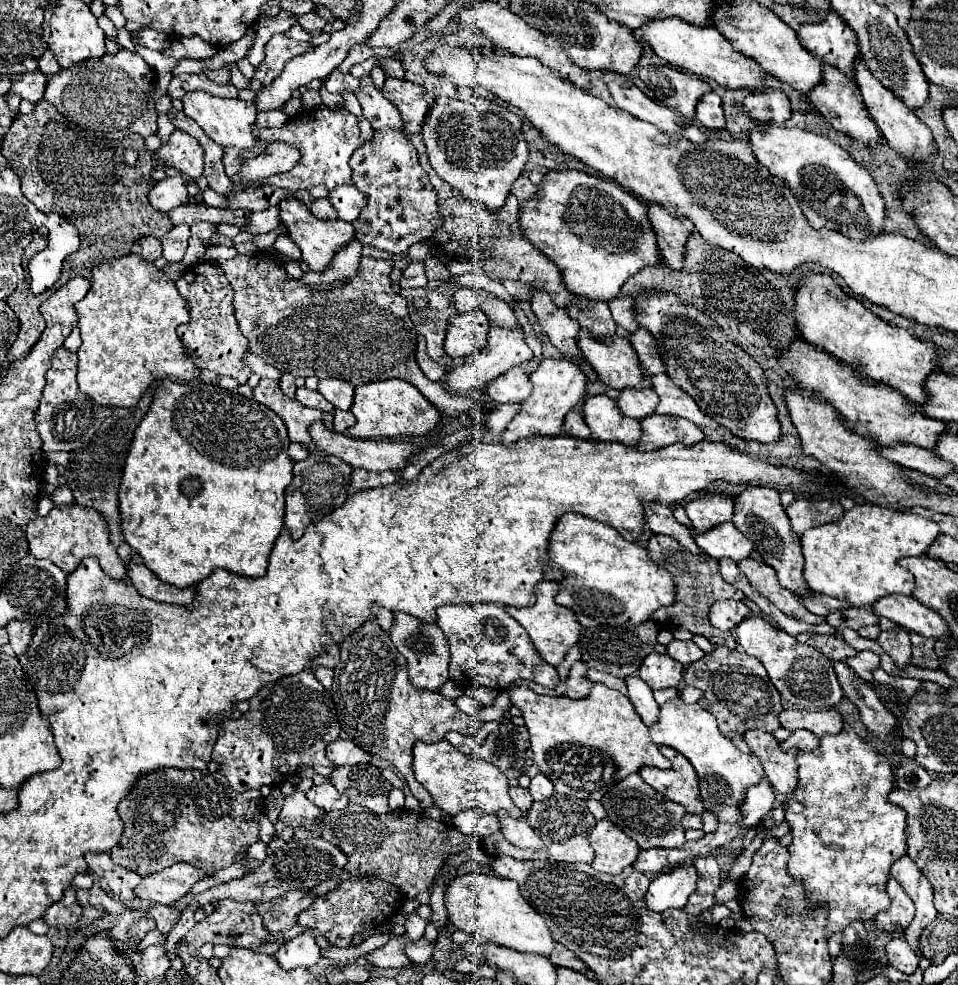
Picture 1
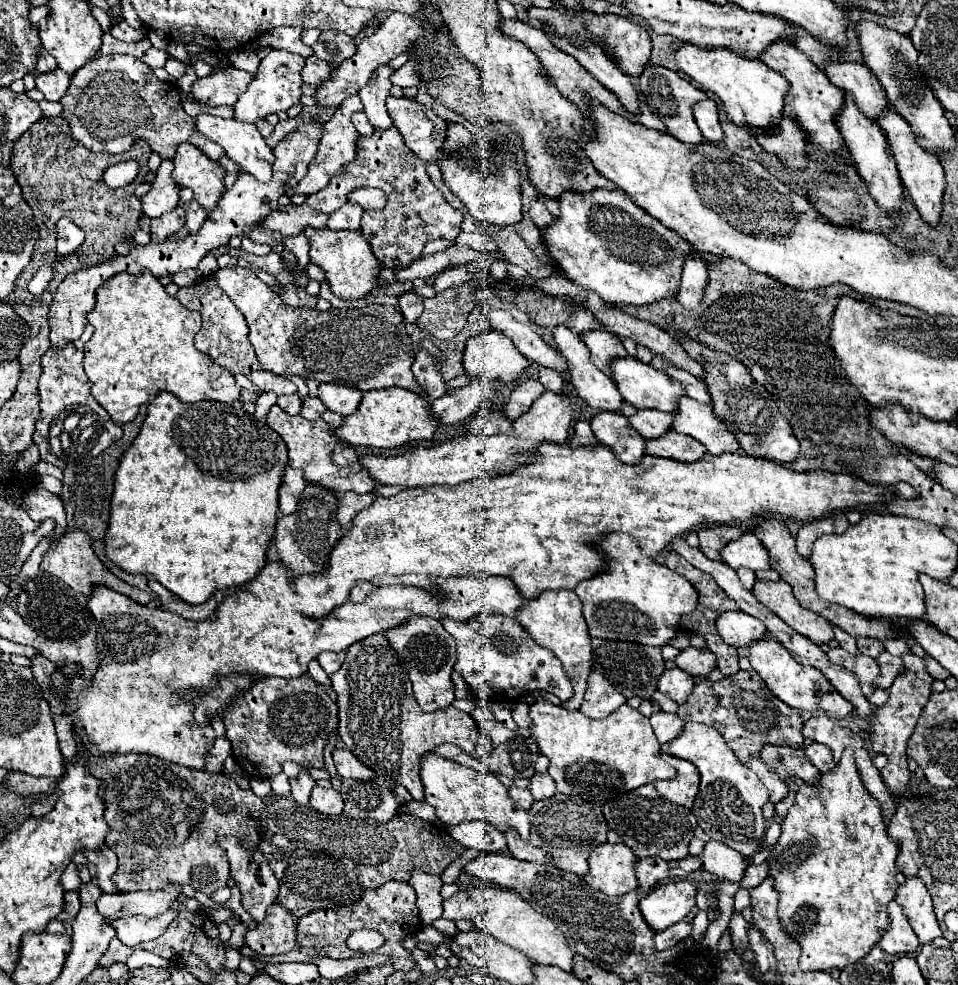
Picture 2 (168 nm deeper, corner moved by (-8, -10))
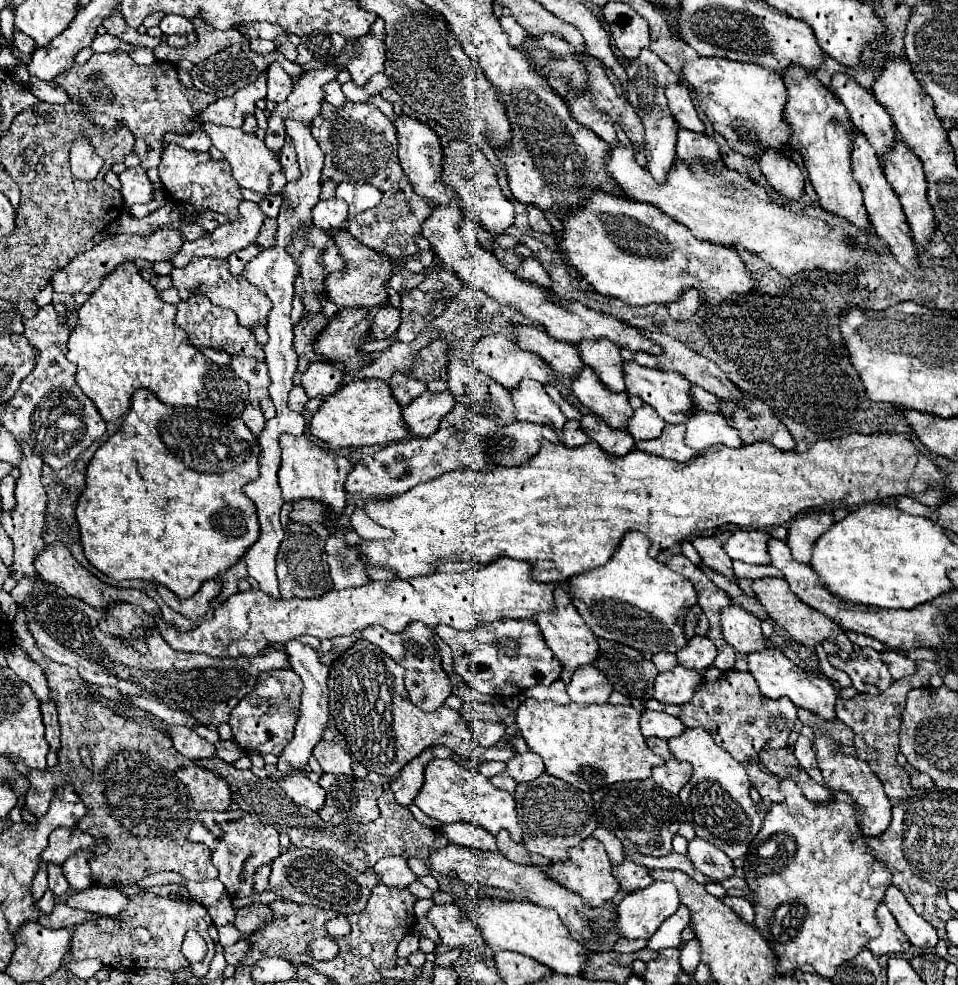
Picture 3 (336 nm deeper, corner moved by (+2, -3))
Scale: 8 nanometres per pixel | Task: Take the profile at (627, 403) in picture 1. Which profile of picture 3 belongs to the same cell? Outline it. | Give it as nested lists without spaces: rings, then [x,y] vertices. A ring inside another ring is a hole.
[[[643,405],[641,409],[635,411],[633,419],[629,421],[627,431],[635,439],[655,439],[661,435],[663,427],[665,427],[665,421],[661,421],[661,417],[657,417],[655,409],[649,405]]]

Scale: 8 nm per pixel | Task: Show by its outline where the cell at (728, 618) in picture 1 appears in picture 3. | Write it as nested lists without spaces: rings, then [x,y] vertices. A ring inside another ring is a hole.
[[[729,605],[727,609],[723,609],[721,627],[725,641],[743,655],[771,647],[771,643],[761,633],[759,619],[739,605]]]

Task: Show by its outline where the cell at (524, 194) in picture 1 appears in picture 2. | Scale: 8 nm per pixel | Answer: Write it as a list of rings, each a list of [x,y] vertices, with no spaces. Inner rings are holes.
[[[535,198],[535,200],[531,202],[527,214],[529,214],[529,218],[531,218],[539,228],[545,228],[545,226],[549,226],[549,224],[553,222],[551,212],[545,208],[545,204],[541,202],[541,198]]]

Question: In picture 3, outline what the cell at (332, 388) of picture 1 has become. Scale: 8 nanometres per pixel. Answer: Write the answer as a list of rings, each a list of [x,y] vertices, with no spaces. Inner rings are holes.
[[[313,361],[313,363],[309,363],[307,371],[303,373],[301,385],[309,397],[325,399],[339,391],[341,377],[343,377],[343,371],[337,369],[335,365],[329,365],[323,361]]]

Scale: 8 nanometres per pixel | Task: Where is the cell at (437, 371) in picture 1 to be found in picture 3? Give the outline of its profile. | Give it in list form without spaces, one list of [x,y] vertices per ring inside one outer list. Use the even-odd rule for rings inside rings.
[[[395,373],[395,375],[391,377],[391,381],[389,381],[389,387],[391,387],[391,391],[393,391],[395,401],[397,401],[401,407],[405,407],[405,405],[409,405],[413,399],[417,399],[421,393],[425,393],[427,383],[425,383],[425,381],[411,379],[411,377],[403,375],[403,373]]]

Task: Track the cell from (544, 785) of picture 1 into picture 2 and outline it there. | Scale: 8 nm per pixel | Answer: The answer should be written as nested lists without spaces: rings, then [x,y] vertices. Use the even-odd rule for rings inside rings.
[[[535,774],[531,778],[531,786],[529,786],[531,794],[535,800],[547,800],[551,796],[555,796],[555,782],[551,780],[549,774]]]

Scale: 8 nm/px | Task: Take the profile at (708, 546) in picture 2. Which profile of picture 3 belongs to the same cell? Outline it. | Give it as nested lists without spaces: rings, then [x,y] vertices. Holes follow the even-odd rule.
[[[725,531],[725,533],[719,533],[719,535],[711,535],[711,537],[695,537],[691,543],[693,543],[693,547],[697,549],[697,553],[701,555],[703,563],[705,563],[709,569],[713,569],[713,571],[717,571],[717,573],[721,573],[721,575],[725,575],[725,577],[737,581],[737,579],[733,577],[731,559],[729,559],[729,555],[723,551],[723,545],[725,545],[725,541],[729,539],[729,535],[731,535],[731,533]]]

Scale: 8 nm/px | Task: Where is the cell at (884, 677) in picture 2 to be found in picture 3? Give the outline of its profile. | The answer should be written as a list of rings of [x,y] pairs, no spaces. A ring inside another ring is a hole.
[[[885,651],[883,653],[883,659],[891,671],[891,677],[897,681],[897,679],[903,679],[903,677],[909,677],[917,671],[915,667],[915,661],[911,661],[909,657],[905,657],[903,653],[899,651]]]

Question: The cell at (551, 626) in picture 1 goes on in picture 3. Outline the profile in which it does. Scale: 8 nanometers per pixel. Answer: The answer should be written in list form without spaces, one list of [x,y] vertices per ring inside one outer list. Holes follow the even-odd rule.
[[[557,589],[555,591],[555,611],[553,613],[541,613],[537,617],[537,625],[543,631],[545,643],[547,647],[553,651],[553,655],[561,661],[563,667],[563,675],[561,679],[565,683],[571,681],[571,675],[581,669],[581,665],[589,665],[597,659],[597,637],[593,635],[593,631],[585,625],[585,621],[581,619],[581,615],[577,613],[573,601],[569,601],[569,593],[565,589]]]

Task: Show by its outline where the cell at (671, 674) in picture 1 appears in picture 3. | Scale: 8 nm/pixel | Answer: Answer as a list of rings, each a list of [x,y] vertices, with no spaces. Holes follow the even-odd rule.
[[[681,665],[667,673],[659,673],[655,679],[655,699],[659,703],[673,703],[673,705],[685,705],[693,693],[703,683],[703,677],[697,671],[689,671]]]

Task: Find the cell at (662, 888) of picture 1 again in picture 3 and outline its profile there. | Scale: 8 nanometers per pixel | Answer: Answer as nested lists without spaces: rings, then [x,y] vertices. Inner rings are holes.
[[[651,883],[621,899],[615,931],[627,939],[651,939],[659,925],[677,909],[679,893],[673,883]]]

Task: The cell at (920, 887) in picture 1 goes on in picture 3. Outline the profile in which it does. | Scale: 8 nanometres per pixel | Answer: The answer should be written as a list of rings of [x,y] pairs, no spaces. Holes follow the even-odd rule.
[[[887,887],[885,891],[885,905],[889,907],[889,911],[893,913],[893,917],[897,919],[899,927],[903,929],[903,933],[907,935],[907,939],[911,941],[913,947],[921,949],[921,951],[929,951],[937,945],[939,937],[933,929],[933,925],[929,925],[923,917],[919,917],[913,907],[907,903],[905,895],[897,889],[897,887]]]

